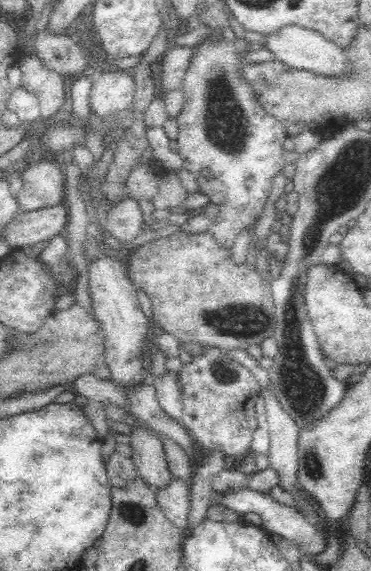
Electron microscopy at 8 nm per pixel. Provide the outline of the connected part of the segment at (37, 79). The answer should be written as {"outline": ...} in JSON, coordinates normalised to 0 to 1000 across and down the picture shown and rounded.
{"outline":[[[100,100],[54,103],[51,116],[59,124],[54,145],[102,170],[111,207],[146,207],[181,180],[173,133],[127,119]]]}

